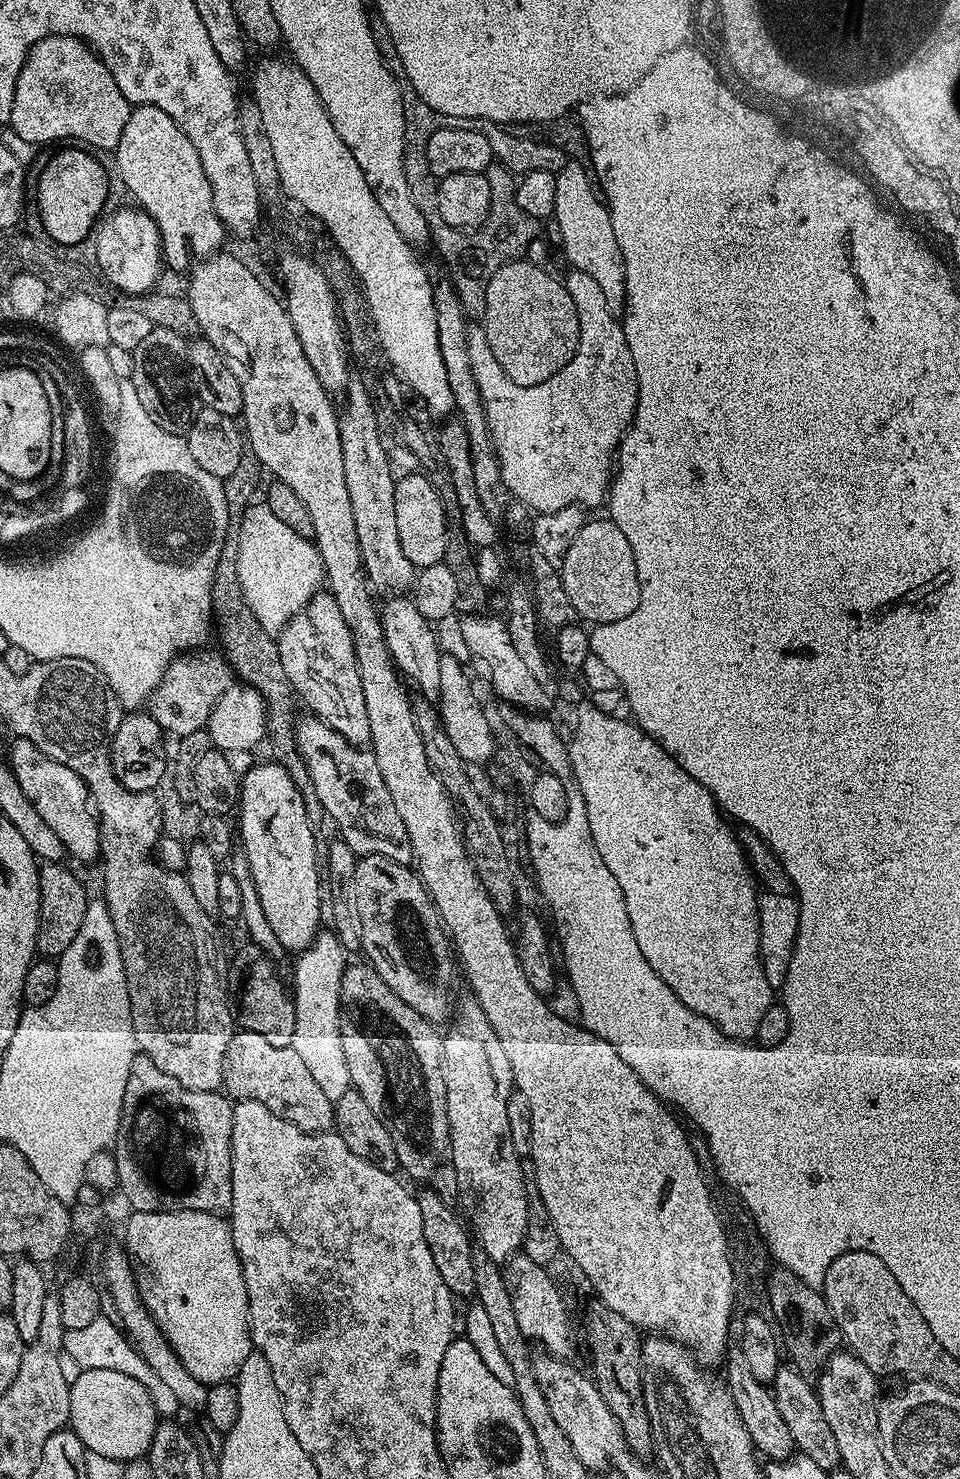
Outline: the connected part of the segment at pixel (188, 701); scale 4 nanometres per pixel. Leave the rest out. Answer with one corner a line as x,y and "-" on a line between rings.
193,650
177,656
175,660
169,662
168,668
160,680
160,684
152,691
150,715
156,719
158,726
169,737
195,737
197,734
203,733
208,726
210,710
214,710
218,698
222,698
222,694
226,694
226,690
234,683
234,673
228,664
228,660
224,657
223,651
208,651

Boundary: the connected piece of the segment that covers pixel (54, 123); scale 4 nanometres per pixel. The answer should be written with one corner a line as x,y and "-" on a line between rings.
47,36
46,38
42,38
42,42
38,42
34,47
32,47
28,52
28,57
26,58
26,62
22,66
22,70
18,74
18,82
14,86
14,102
12,103
12,119
10,121
10,127
17,132
19,137
24,138
26,142
30,142
34,144
35,146
42,146
42,144
46,142
52,142
54,140
60,140
56,142
62,142
65,140
62,140
64,138
68,138
70,142
90,142
93,144
94,147
98,149
106,149
113,151
118,146
120,139
122,138
122,130
126,130
126,118
130,118
130,114
132,113
133,105
128,103
128,100
124,95
122,94
122,90
118,90
118,82
114,82
114,78
110,74
110,70
106,70
106,66
103,64
103,62
100,60
99,56
96,55
95,52
92,51
91,48
88,47
87,44
84,43
83,40
78,39
76,36

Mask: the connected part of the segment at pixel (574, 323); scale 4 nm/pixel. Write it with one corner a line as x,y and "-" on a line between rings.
511,260
496,268
486,290
482,327
494,358
507,376
518,385
532,386
568,364
580,340
580,320
563,281
526,261

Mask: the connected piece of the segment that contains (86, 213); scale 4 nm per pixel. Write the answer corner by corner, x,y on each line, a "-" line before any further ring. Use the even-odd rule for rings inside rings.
60,146
36,176
36,208
47,239
55,244
83,245
108,204
108,174
97,158
75,146

